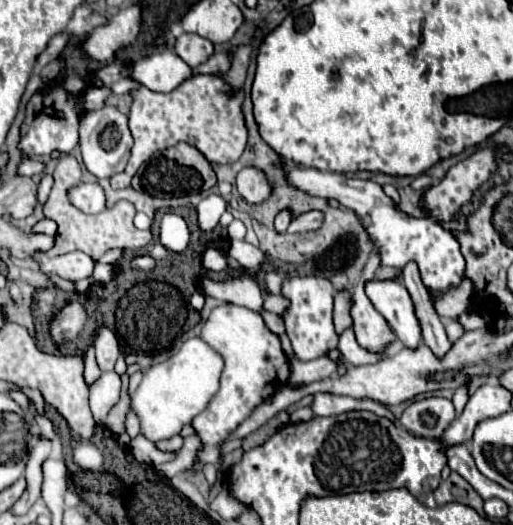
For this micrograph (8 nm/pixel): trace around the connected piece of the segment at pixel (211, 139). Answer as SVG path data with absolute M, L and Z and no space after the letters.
M214 74L192 76L170 94L158 94L148 88L138 88L130 94L134 100L128 112L128 126L134 138L134 146L126 170L110 178L112 188L128 188L140 164L148 162L154 152L172 148L178 142L196 146L212 164L216 164L216 160L230 162L242 156L248 138L248 128L240 108L242 100L230 100L228 84L224 80L214 80Z

